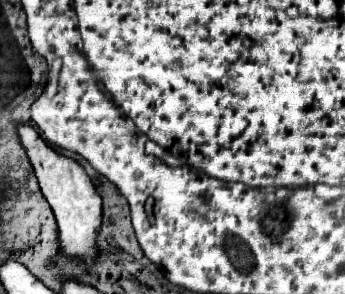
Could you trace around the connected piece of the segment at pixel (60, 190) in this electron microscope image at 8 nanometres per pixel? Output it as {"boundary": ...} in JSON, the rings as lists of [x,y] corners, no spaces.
{"boundary":[[[24,122],[16,124],[18,138],[26,150],[26,156],[30,158],[30,164],[34,168],[34,174],[40,182],[42,194],[48,200],[50,208],[56,214],[58,226],[60,226],[60,252],[66,256],[76,256],[82,262],[92,262],[96,254],[96,234],[102,224],[102,198],[92,186],[86,170],[72,158],[66,158],[52,150],[40,134]]]}

